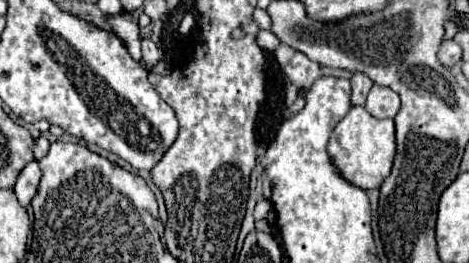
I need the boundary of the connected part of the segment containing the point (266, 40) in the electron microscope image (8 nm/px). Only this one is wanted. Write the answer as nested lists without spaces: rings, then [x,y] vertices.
[[[259,31],[257,41],[259,41],[259,45],[261,45],[263,49],[267,49],[267,51],[275,51],[275,49],[279,47],[279,43],[281,43],[271,31]]]

